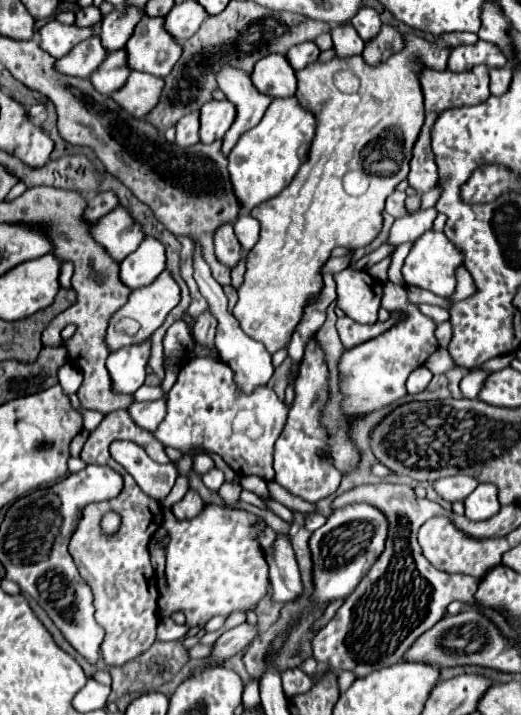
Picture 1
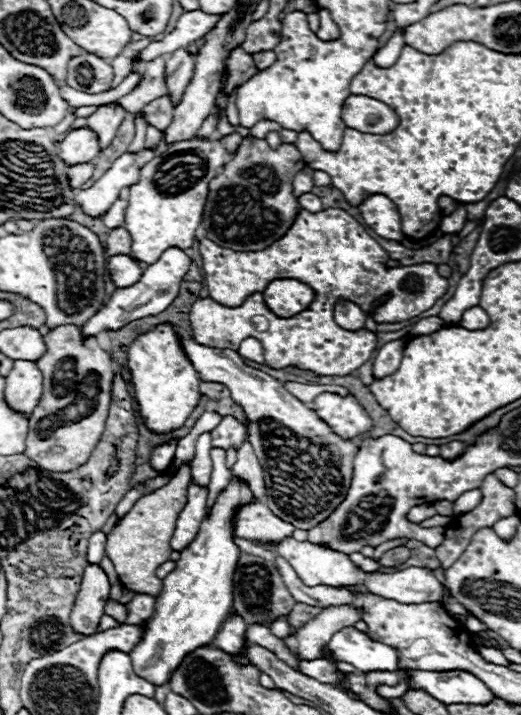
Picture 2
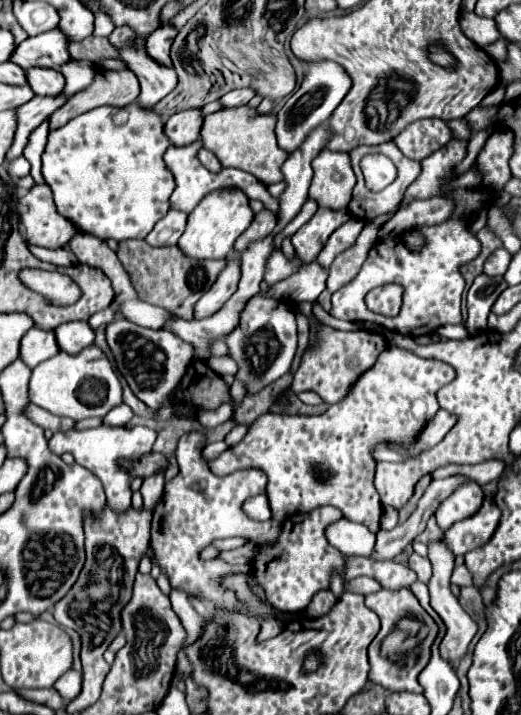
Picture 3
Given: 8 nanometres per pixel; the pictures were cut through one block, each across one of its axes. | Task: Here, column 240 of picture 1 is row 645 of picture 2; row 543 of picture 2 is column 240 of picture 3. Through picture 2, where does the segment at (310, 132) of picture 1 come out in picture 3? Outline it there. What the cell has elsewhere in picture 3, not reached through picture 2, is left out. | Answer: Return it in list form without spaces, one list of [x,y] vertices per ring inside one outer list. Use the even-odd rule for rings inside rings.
[[[222,188],[218,192],[210,192],[190,214],[184,234],[178,240],[178,246],[192,260],[222,260],[232,252],[236,238],[248,228],[254,212],[248,206],[248,198],[240,190]]]

